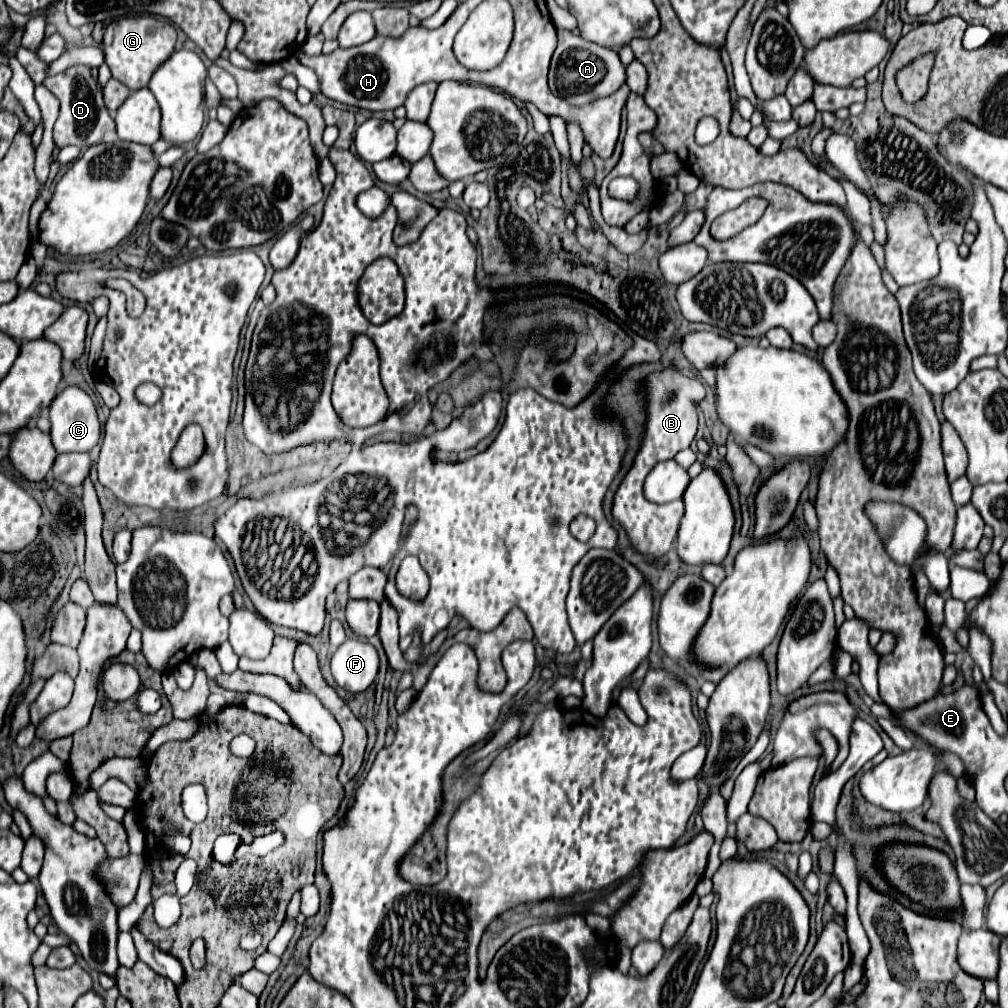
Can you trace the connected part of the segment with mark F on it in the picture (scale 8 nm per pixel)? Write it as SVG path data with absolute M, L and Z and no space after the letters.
M346 640L332 656L332 676L346 692L364 692L378 674L378 652L362 640Z

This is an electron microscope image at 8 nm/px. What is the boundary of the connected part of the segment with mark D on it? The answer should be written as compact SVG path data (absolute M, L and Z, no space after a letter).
M72 66L64 74L46 78L44 86L50 88L52 94L58 94L60 100L60 116L54 124L54 142L56 146L68 146L76 144L78 148L88 148L94 146L102 140L102 134L106 130L114 130L114 118L110 116L104 98L102 98L102 88L98 86L98 72L90 72L88 66Z

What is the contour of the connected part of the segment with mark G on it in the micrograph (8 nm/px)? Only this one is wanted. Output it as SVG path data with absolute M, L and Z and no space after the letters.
M142 16L142 18L120 18L112 22L106 28L102 48L106 54L106 64L112 72L112 78L128 86L130 90L140 90L148 86L150 76L156 72L156 68L168 60L176 46L176 30L172 24L154 18L154 16Z

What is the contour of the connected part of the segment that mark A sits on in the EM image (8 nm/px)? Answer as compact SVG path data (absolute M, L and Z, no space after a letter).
M568 30L558 32L558 46L556 46L552 62L550 62L548 82L550 82L550 90L554 90L554 92L556 92L556 84L560 84L558 86L562 92L560 98L564 98L568 104L582 106L582 104L590 104L598 98L610 96L624 84L624 80L626 80L624 64L620 62L616 50L582 40L580 34L574 34Z

